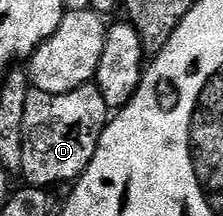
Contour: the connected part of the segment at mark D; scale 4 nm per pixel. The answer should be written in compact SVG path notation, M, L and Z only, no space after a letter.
M95 83L83 84L78 90L70 90L70 94L46 94L35 90L29 91L26 98L26 118L22 118L24 141L22 142L22 166L19 175L24 176L23 183L33 188L52 188L67 185L79 180L80 175L90 166L94 158L94 150L98 150L98 142L104 133L104 127L110 119L110 109L106 106L106 98L98 91Z

